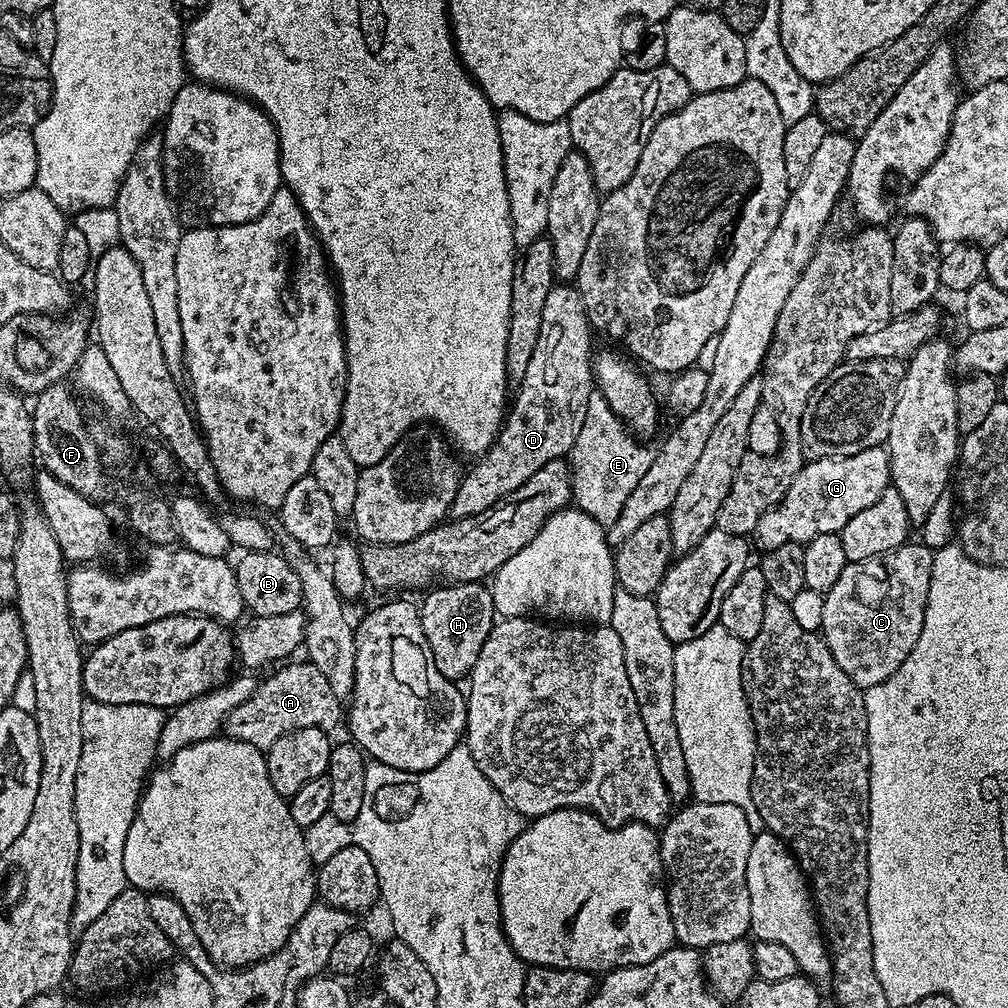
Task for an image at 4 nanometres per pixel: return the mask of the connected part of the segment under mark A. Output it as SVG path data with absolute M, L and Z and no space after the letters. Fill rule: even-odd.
M311 662L304 664L285 663L277 667L276 673L256 685L256 692L242 706L234 706L224 719L223 735L229 740L250 742L250 746L267 750L287 732L303 728L332 730L340 720L342 701L330 690L330 682ZM280 668L280 669L279 669Z

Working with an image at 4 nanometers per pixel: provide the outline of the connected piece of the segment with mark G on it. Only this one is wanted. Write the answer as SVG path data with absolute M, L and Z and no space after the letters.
M883 447L867 448L858 454L849 456L827 456L821 460L809 459L794 482L789 486L786 494L780 499L775 508L771 508L758 522L754 533L754 540L761 544L764 550L775 549L786 543L801 546L808 541L818 538L818 534L840 533L854 518L854 514L861 513L868 506L874 506L878 498L890 487L892 479L892 466L888 463L888 454Z

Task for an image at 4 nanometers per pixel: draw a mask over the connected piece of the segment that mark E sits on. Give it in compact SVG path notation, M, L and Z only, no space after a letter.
M594 390L586 406L586 422L582 422L582 431L570 453L575 507L605 526L618 522L626 500L634 494L634 486L638 486L638 482L642 482L642 474L650 470L654 455L653 449L639 442L644 443L630 434L628 425L614 414L604 395Z

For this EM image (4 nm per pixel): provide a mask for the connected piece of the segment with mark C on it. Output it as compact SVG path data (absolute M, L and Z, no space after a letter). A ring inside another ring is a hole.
M909 542L881 556L851 561L844 567L842 574L838 574L838 582L834 582L832 589L823 593L825 605L819 631L834 662L855 682L857 688L867 690L890 678L890 674L894 674L902 662L906 662L910 650L914 650L922 634L922 622L928 605L932 553L933 549L923 542ZM886 648L900 650L894 654L882 654Z

